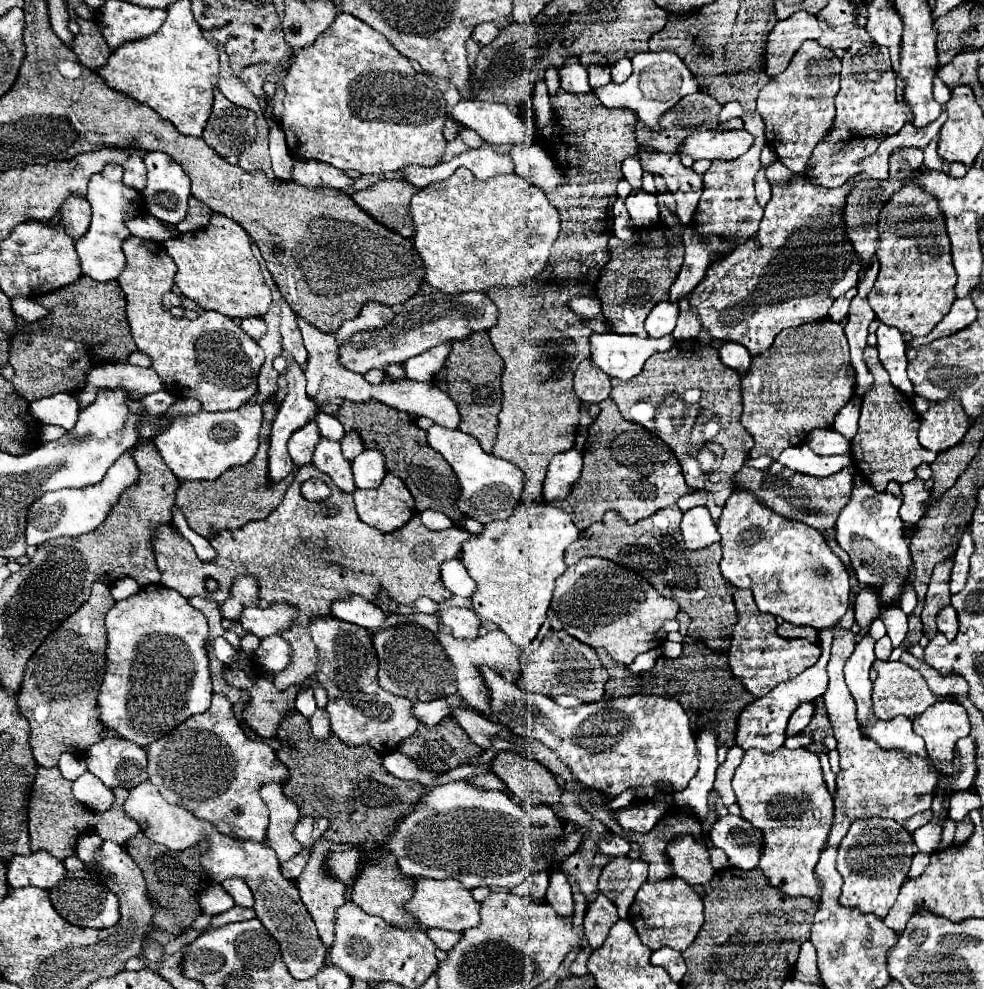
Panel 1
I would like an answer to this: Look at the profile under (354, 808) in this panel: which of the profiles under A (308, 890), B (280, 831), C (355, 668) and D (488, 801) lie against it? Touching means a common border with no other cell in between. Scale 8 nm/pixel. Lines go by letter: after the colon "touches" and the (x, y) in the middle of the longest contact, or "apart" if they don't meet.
A: touches (330, 839)
B: touches (291, 800)
C: touches (357, 745)
D: touches (404, 817)

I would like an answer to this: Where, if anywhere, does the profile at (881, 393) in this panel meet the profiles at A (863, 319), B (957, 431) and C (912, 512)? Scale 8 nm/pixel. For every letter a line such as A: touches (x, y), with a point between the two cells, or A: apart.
A: touches (867, 369)
B: touches (918, 439)
C: touches (907, 480)

